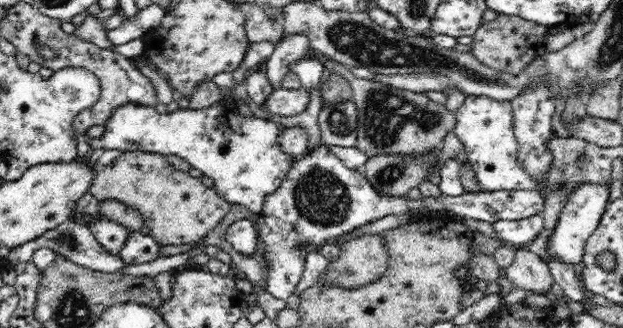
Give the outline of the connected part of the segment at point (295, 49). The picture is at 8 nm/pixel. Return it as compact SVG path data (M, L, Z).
M303 35L289 36L276 44L276 47L266 60L265 74L273 90L281 87L283 78L291 71L291 64L303 58L312 56L310 40Z

